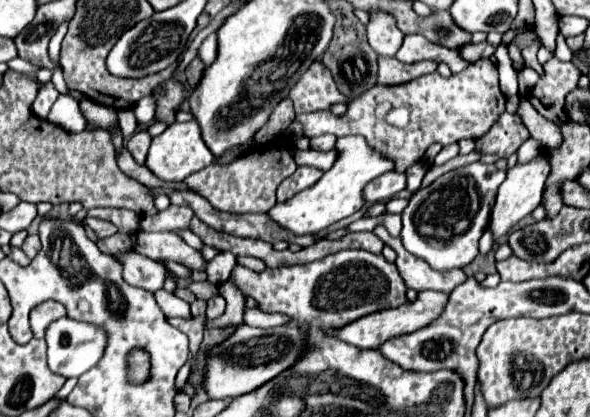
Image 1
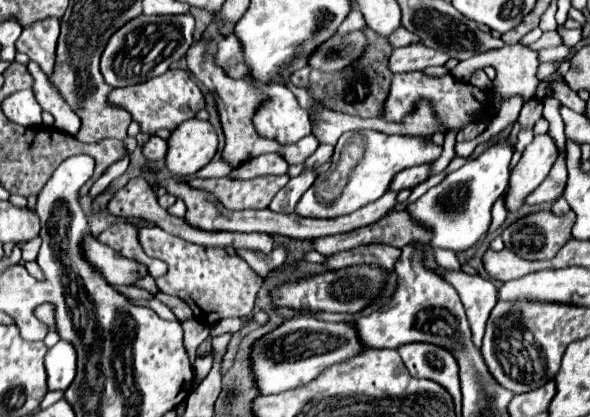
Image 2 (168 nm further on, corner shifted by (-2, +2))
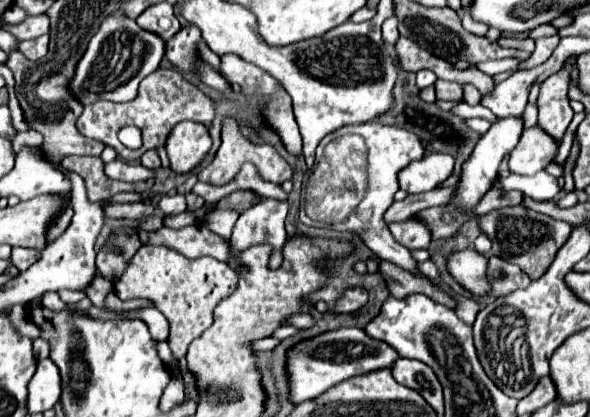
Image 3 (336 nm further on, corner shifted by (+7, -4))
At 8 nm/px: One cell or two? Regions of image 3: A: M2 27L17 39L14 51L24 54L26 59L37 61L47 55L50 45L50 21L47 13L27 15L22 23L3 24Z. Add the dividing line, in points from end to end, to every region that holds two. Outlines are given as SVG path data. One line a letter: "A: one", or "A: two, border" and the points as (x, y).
A: two, border (48, 34), (45, 33), (32, 39), (18, 41)

